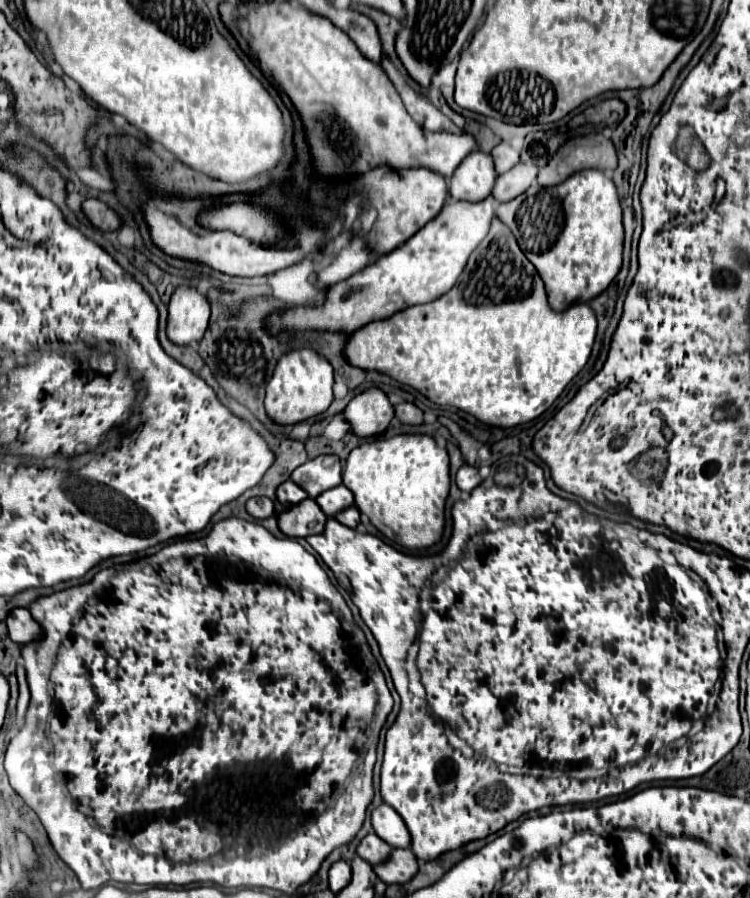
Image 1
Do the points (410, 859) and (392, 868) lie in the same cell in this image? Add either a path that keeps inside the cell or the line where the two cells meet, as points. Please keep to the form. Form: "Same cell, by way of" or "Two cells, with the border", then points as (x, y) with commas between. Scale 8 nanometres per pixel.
Same cell, by way of (401, 864)

